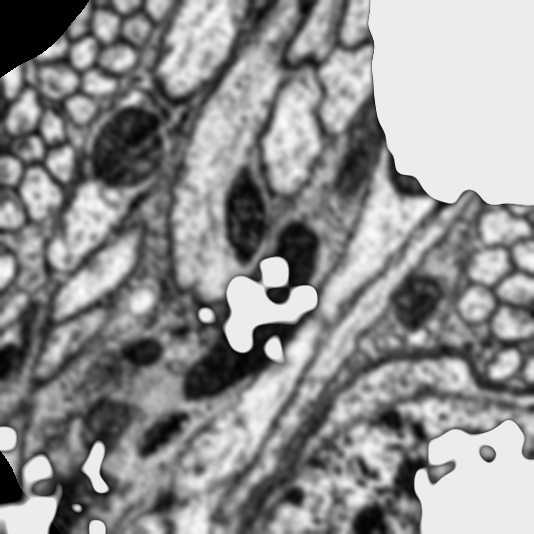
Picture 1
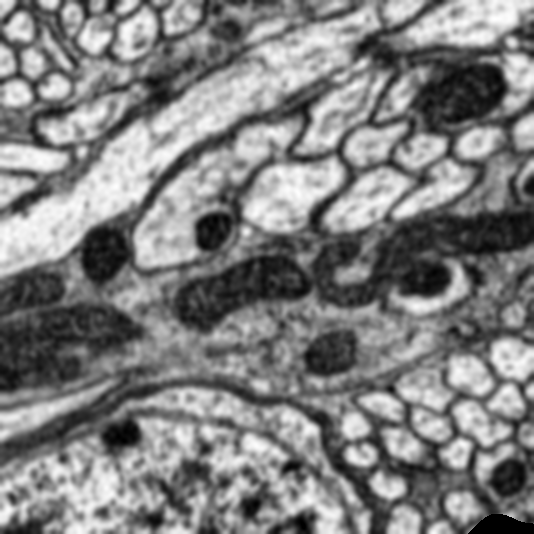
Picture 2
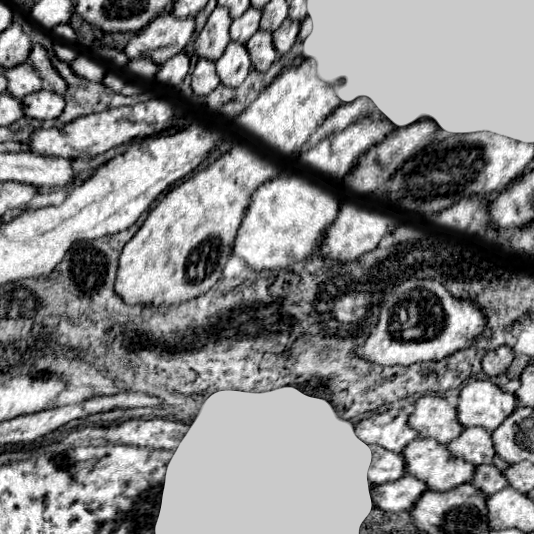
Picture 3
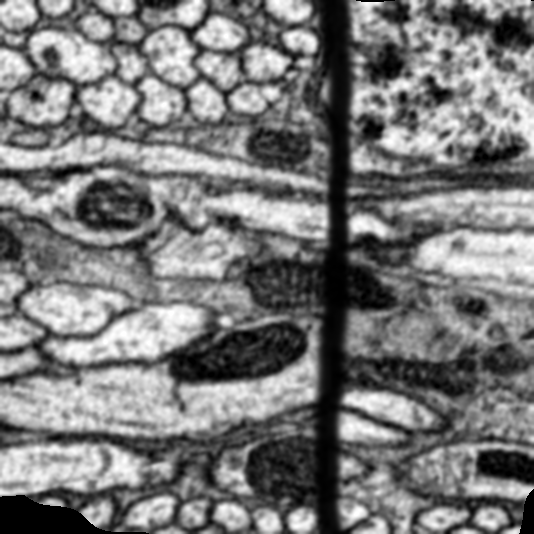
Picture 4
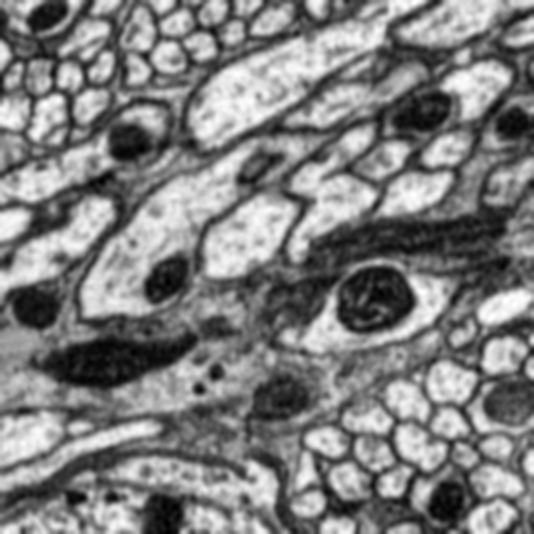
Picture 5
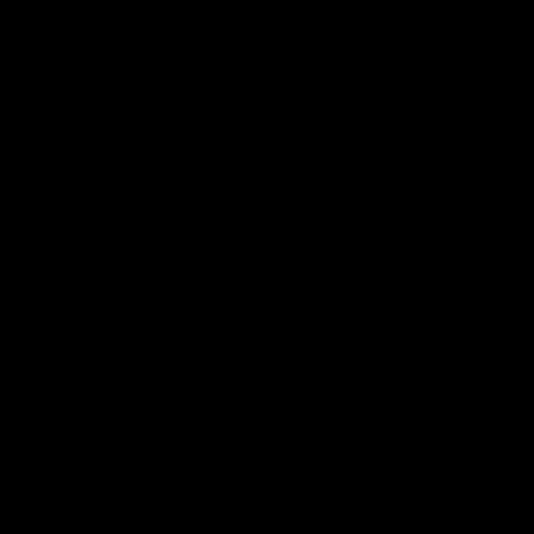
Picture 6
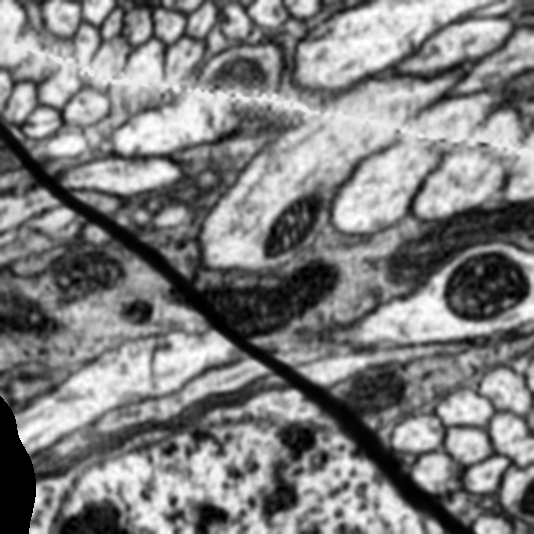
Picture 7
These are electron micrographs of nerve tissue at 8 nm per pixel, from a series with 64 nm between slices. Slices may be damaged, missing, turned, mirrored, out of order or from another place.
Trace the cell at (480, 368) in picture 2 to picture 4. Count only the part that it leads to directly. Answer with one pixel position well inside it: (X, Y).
(163, 103)

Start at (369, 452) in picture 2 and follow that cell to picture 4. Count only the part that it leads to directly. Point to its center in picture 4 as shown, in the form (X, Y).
(299, 40)

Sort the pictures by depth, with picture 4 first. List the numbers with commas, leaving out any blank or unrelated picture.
4, 1, 7, 5, 3, 2

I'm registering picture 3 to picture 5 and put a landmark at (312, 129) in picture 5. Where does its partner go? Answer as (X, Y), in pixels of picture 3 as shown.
(337, 165)

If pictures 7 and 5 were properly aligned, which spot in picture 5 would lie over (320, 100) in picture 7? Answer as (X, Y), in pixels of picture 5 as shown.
(219, 143)

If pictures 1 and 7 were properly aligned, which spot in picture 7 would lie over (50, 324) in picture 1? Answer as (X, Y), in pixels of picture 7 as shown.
(86, 181)

